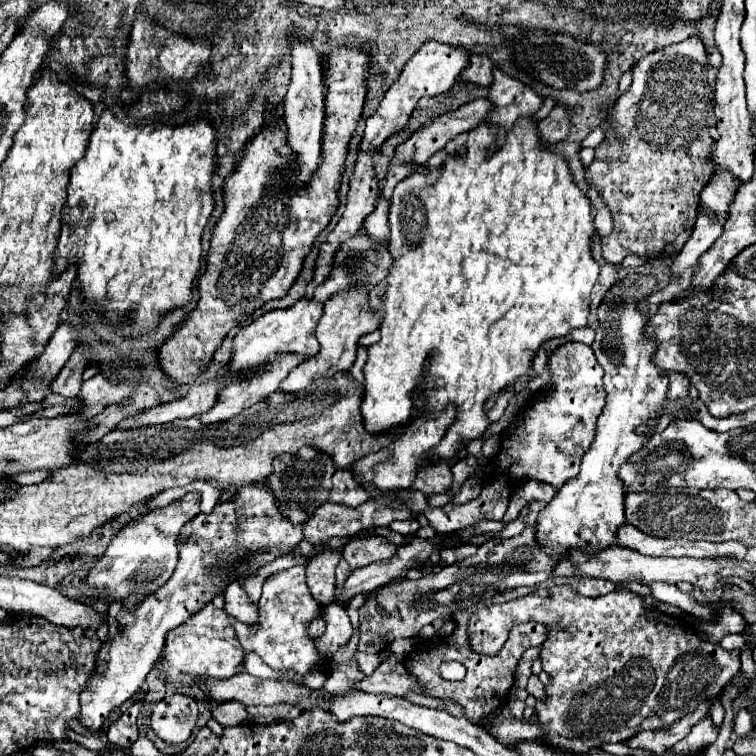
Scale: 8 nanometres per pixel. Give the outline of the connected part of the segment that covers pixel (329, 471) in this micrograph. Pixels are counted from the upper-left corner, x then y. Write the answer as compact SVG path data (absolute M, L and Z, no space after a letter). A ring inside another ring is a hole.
M301 448L297 456L279 456L275 462L273 474L269 476L273 494L277 496L277 504L281 504L281 512L295 522L307 522L317 506L321 506L329 498L331 476L335 472L333 462L327 456L321 456L315 448Z

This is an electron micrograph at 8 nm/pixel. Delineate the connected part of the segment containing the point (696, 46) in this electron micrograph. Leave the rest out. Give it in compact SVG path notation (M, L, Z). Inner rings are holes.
M693 34L679 44L671 44L643 56L633 66L633 82L629 90L617 98L617 108L613 108L613 124L617 124L617 132L621 132L623 148L613 148L607 132L605 140L595 148L595 160L585 174L587 184L597 186L613 214L613 232L601 238L603 258L609 264L619 264L629 254L639 254L653 260L665 250L665 254L673 256L691 236L697 218L697 196L713 170L711 148L715 142L709 136L709 128L717 124L713 116L717 68L707 64L705 44L701 42L701 36ZM609 156L617 156L617 160L611 162Z

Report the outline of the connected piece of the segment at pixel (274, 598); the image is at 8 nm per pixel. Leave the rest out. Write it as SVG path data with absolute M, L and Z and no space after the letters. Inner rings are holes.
M293 566L289 570L281 570L271 574L265 584L263 584L263 594L261 594L261 628L257 634L249 634L249 628L243 622L233 620L233 628L237 632L237 638L241 646L247 650L251 648L257 652L263 662L273 668L273 670L291 670L295 674L307 676L313 672L313 664L329 664L325 656L319 654L315 648L315 640L309 638L307 626L311 620L315 620L321 612L319 602L311 596L309 586L305 582L305 566ZM277 626L277 636L275 628Z

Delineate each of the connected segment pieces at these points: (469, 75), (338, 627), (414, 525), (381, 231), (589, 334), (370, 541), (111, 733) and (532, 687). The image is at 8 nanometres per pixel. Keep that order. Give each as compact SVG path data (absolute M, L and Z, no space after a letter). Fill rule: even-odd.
M473 54L471 64L461 72L461 80L489 86L493 82L493 60L489 60L489 56Z
M333 602L333 604L327 604L323 608L325 608L327 630L323 636L317 638L317 648L321 648L321 652L331 656L339 646L347 644L347 640L351 638L353 626L351 626L351 620L349 620L343 606L337 606Z
M415 518L403 521L395 521L391 523L388 527L403 536L416 533L420 528L419 522Z
M379 200L377 208L365 218L363 230L369 232L373 238L383 240L389 236L389 224L387 224L387 210L389 210L389 202L387 200Z
M583 326L583 328L575 328L567 334L569 340L575 340L575 342L583 342L583 344L593 344L593 338L595 338L595 332L593 328L589 326Z
M367 536L367 538L351 540L343 550L343 558L353 570L363 568L365 564L373 564L377 560L387 560L389 556L395 554L397 554L397 546L383 536Z
M137 700L137 702L133 702L115 722L111 722L111 726L107 728L107 738L115 744L115 746L119 746L119 748L129 748L135 740L137 740L137 736L139 736L139 732L137 732L137 714L139 714L139 710L141 710L141 706L143 706L143 700Z
M531 676L531 678L529 678L527 692L529 692L531 696L535 696L537 700L545 700L545 686L541 684L541 680L539 680L537 676Z

